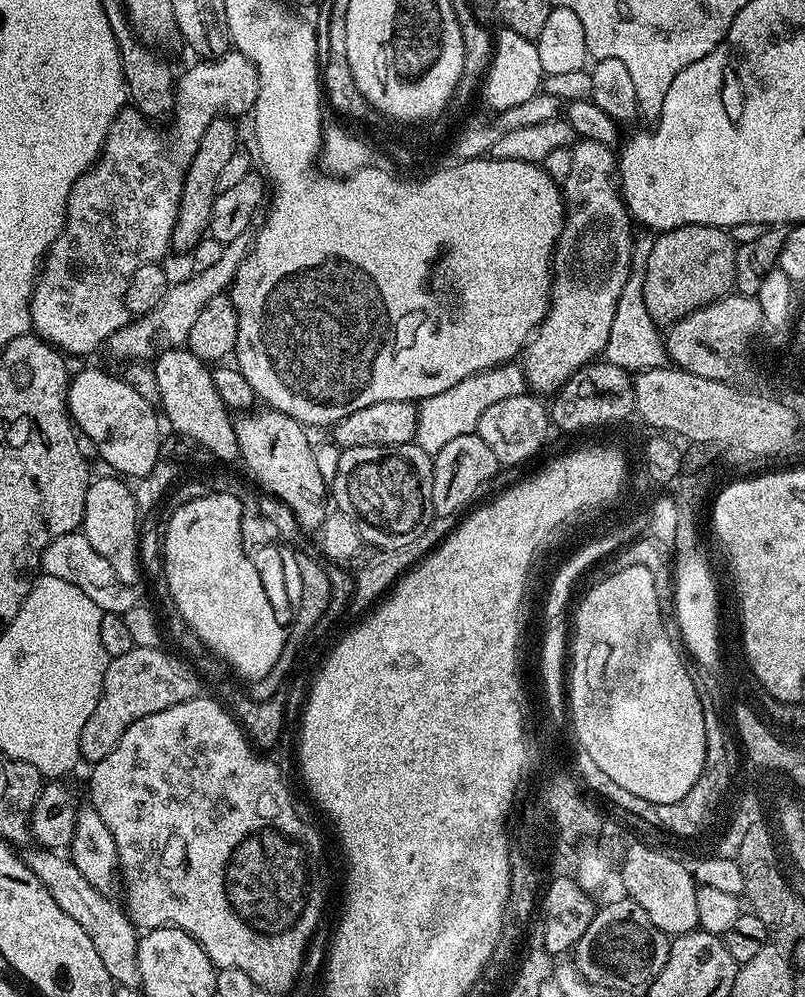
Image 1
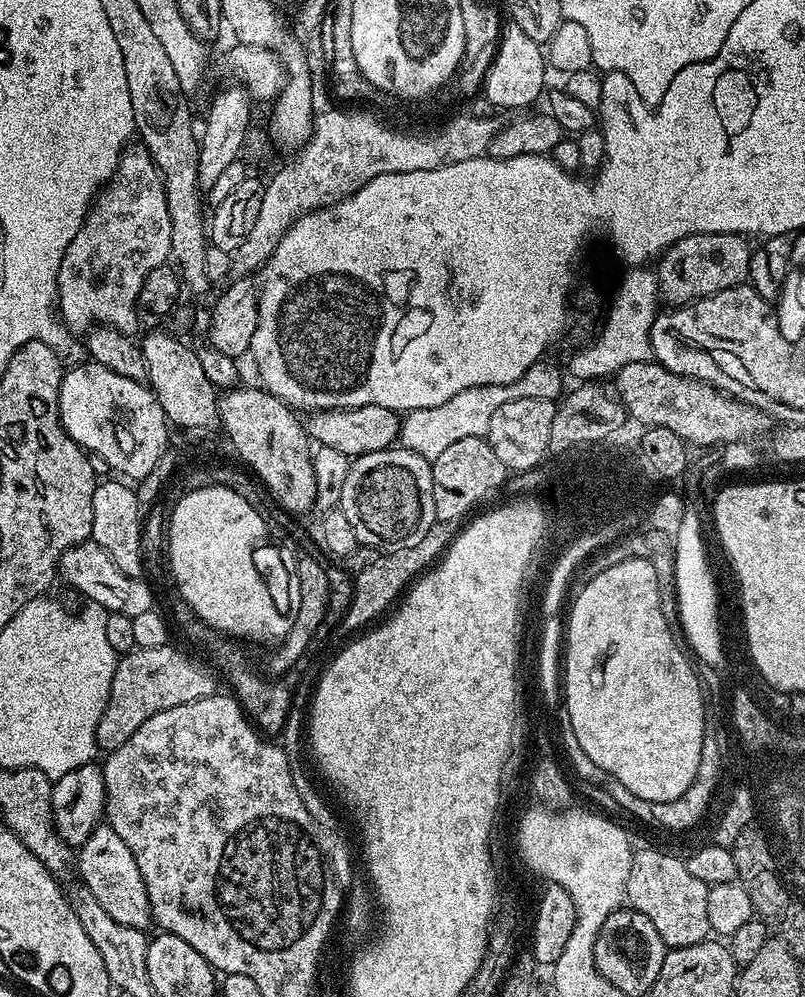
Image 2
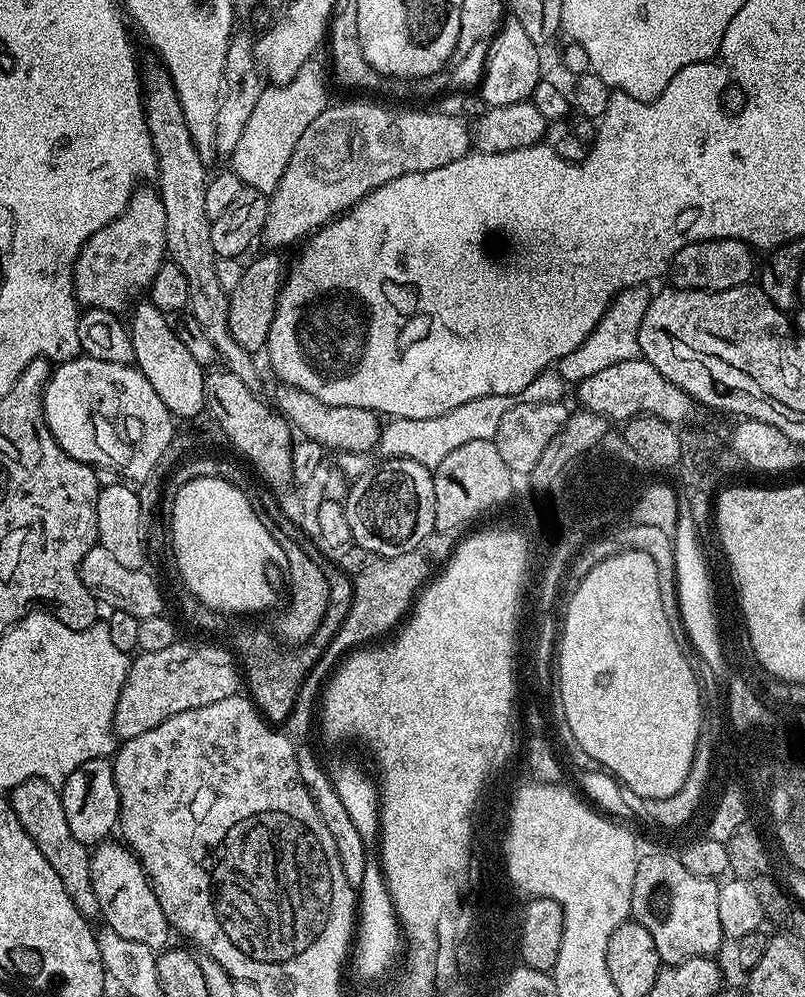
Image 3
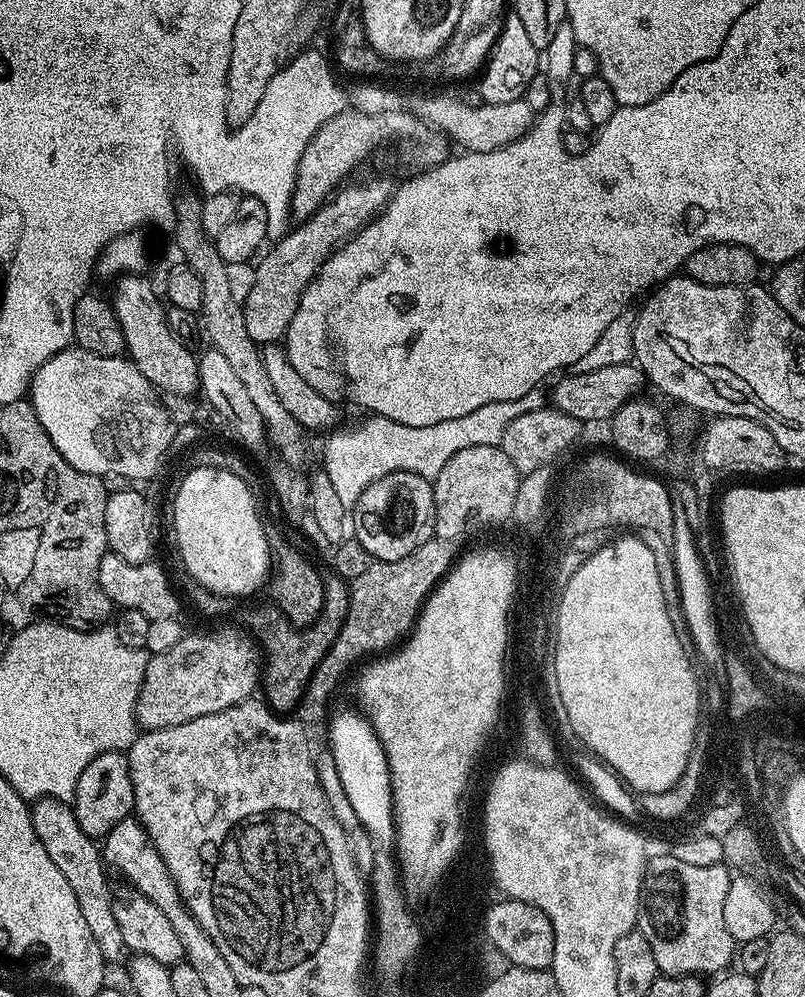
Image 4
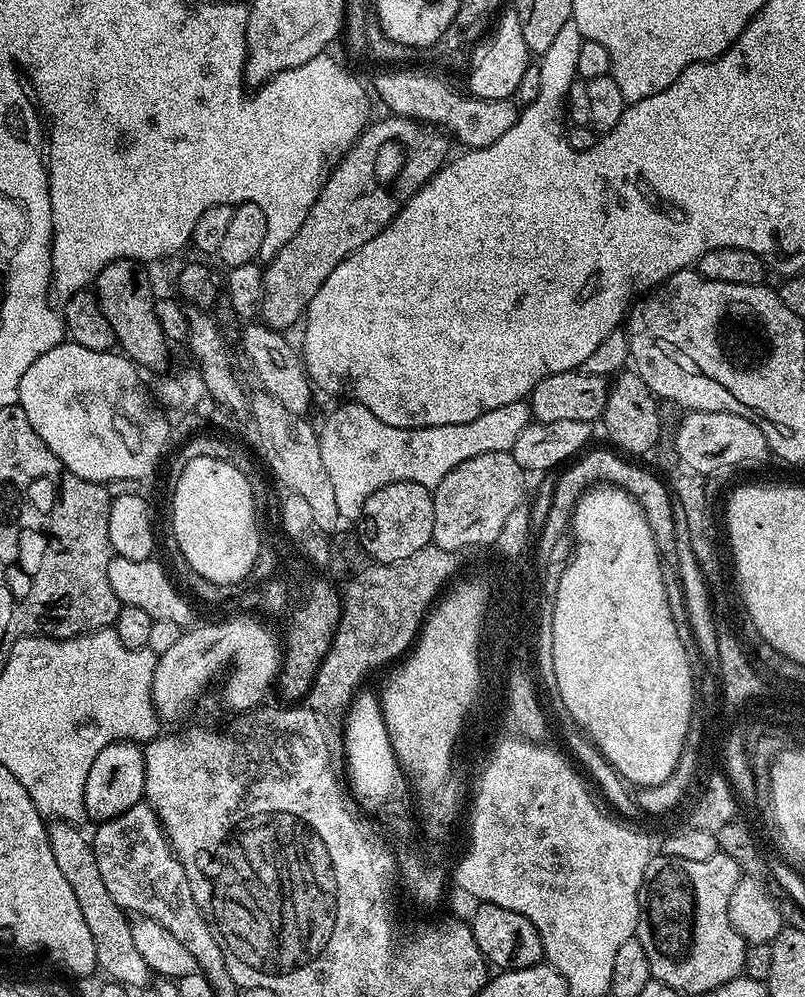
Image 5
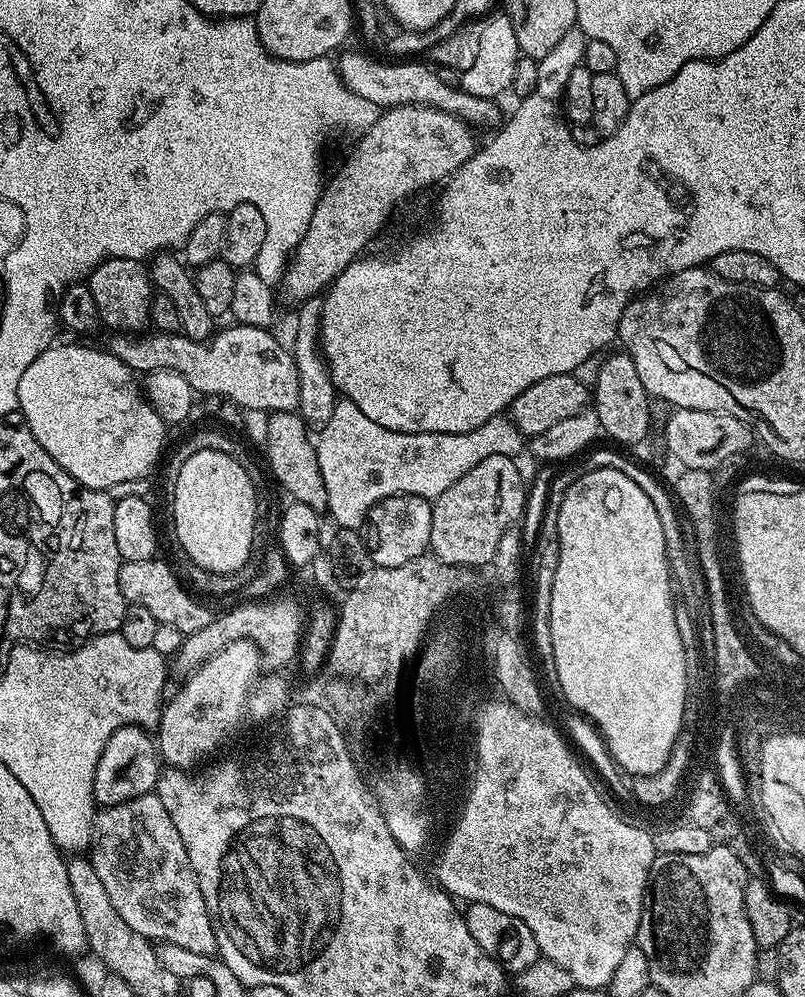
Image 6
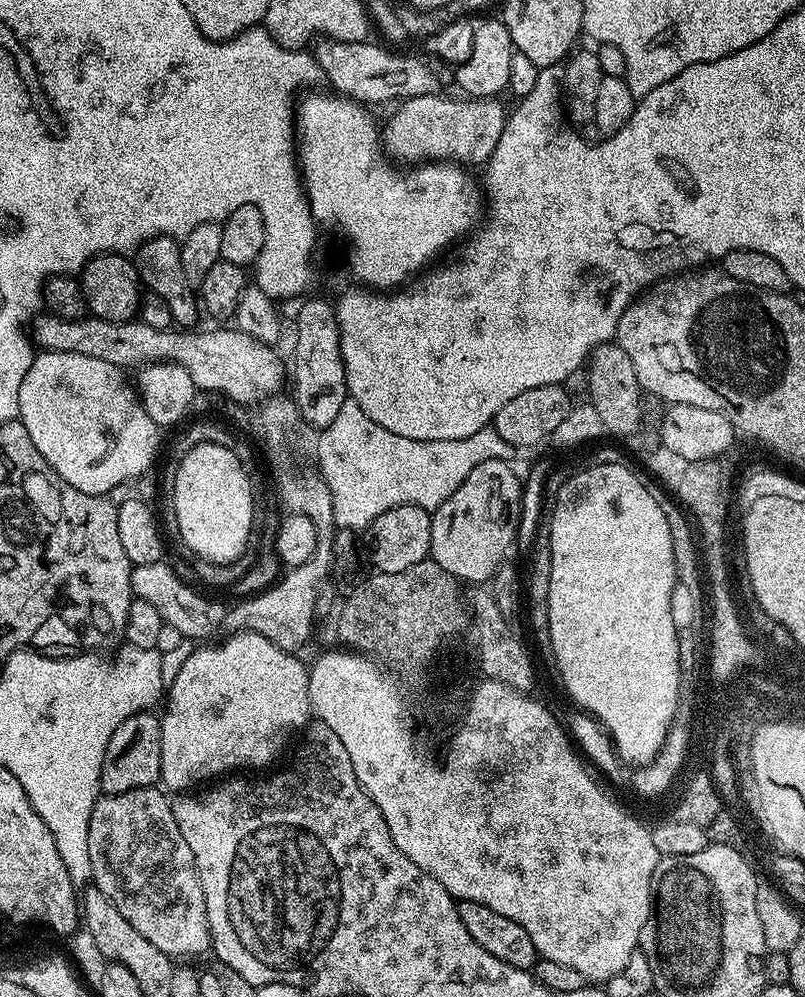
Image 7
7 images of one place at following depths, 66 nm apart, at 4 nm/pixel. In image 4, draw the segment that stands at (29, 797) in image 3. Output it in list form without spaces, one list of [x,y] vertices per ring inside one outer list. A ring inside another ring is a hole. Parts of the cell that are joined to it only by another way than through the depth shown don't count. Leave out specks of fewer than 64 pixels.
[[[42,796],[31,805],[30,811],[34,834],[38,834],[38,842],[46,846],[46,854],[50,854],[54,866],[58,866],[59,872],[66,877],[70,890],[74,890],[74,898],[82,909],[82,919],[86,921],[90,934],[94,934],[98,950],[102,950],[105,961],[120,959],[123,961],[126,949],[122,942],[122,930],[118,930],[118,922],[114,919],[112,909],[114,896],[108,890],[101,845],[93,837],[88,836],[86,830],[82,830],[82,826],[78,826],[78,818],[72,813],[71,803]]]

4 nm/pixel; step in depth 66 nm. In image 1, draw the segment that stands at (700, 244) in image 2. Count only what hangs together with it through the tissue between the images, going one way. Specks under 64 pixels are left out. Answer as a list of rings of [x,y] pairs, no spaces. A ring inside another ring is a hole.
[[[691,224],[690,226],[678,226],[669,232],[659,233],[655,237],[656,241],[651,242],[648,249],[648,259],[646,260],[646,276],[645,276],[645,302],[646,309],[650,312],[650,318],[657,326],[671,326],[677,324],[682,318],[686,318],[694,310],[698,310],[702,306],[706,306],[710,302],[722,299],[723,296],[729,295],[733,291],[736,282],[736,250],[737,241],[732,241],[733,233],[723,228],[716,228],[712,224]]]

